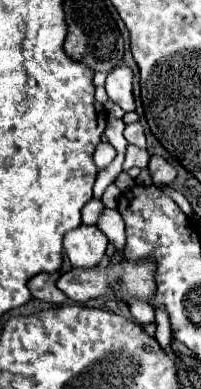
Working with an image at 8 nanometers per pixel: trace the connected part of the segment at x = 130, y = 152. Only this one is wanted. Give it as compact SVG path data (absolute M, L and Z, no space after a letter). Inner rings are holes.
M128 144L126 146L126 160L124 160L122 170L128 172L132 167L138 167L140 169L147 168L148 158L150 158L150 154L146 150Z

